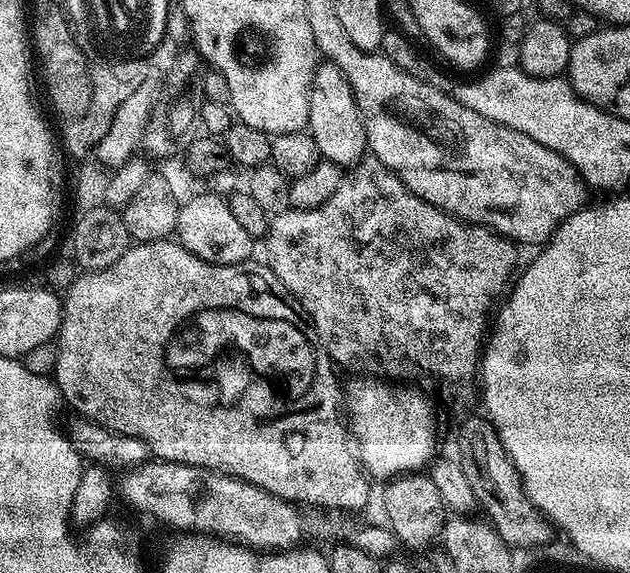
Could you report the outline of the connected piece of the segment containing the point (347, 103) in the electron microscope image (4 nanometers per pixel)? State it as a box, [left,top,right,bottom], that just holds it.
[307,61,369,168]

